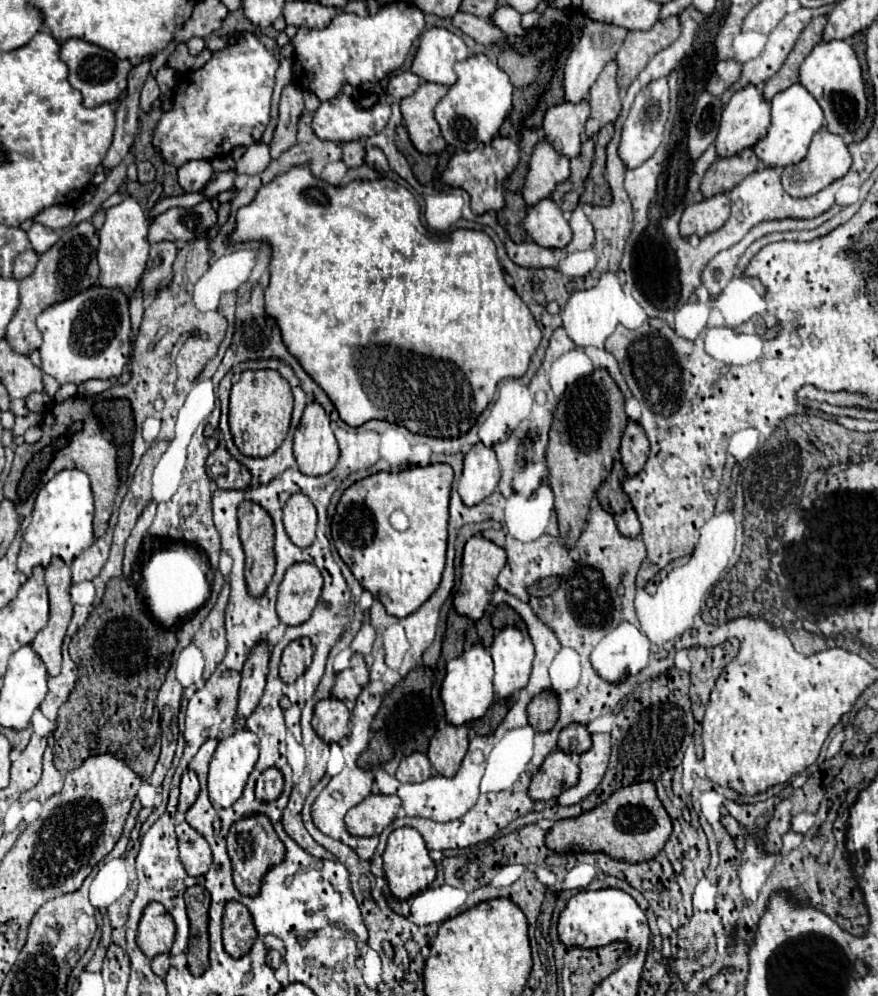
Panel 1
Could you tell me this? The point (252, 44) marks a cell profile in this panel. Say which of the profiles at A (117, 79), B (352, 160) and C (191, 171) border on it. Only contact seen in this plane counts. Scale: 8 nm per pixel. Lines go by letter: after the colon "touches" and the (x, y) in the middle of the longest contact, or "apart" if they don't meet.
A: apart
B: apart
C: touches (193, 159)

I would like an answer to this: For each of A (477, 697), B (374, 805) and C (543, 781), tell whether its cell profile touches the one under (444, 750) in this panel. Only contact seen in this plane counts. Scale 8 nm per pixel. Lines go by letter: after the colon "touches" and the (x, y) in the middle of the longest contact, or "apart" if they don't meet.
A: touches (456, 725)
B: apart
C: apart

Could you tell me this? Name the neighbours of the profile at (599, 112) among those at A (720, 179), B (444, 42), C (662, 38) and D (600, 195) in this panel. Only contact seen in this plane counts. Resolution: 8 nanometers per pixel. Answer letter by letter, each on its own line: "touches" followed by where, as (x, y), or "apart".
A: apart
B: apart
C: touches (616, 77)
D: touches (602, 127)

